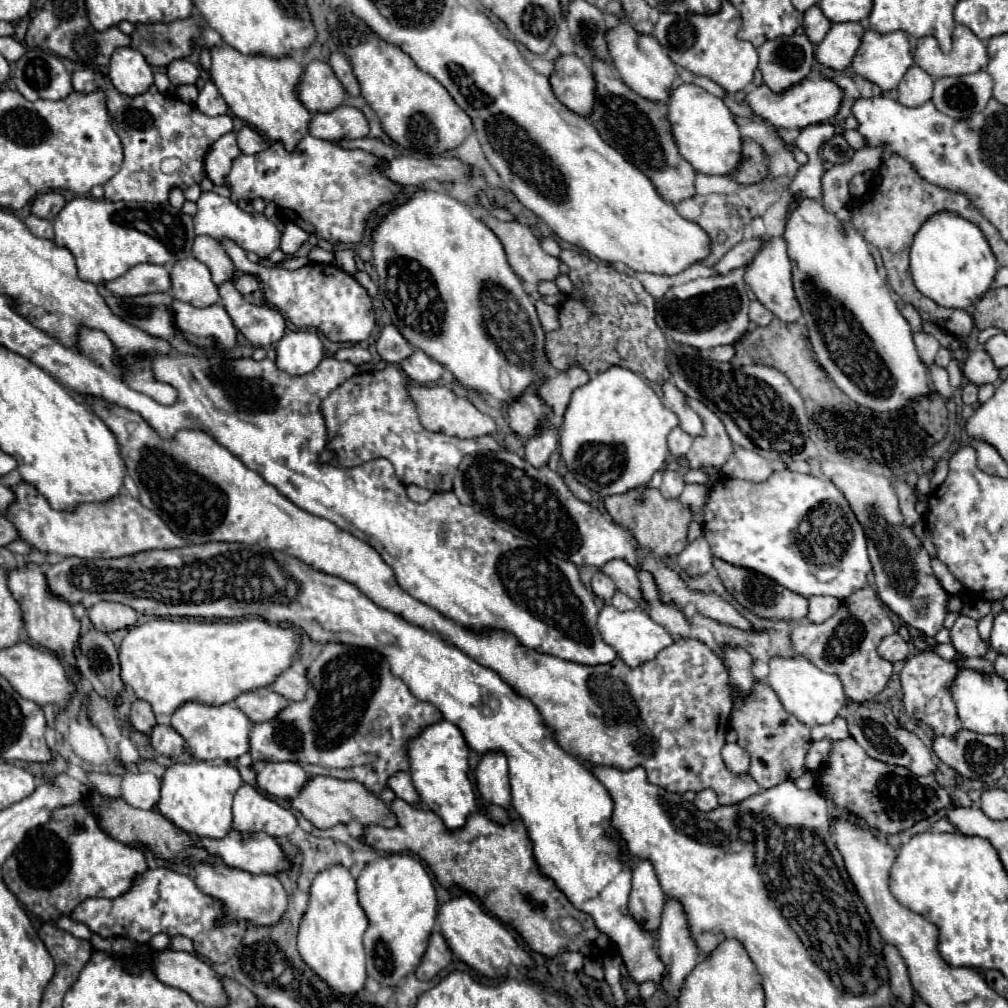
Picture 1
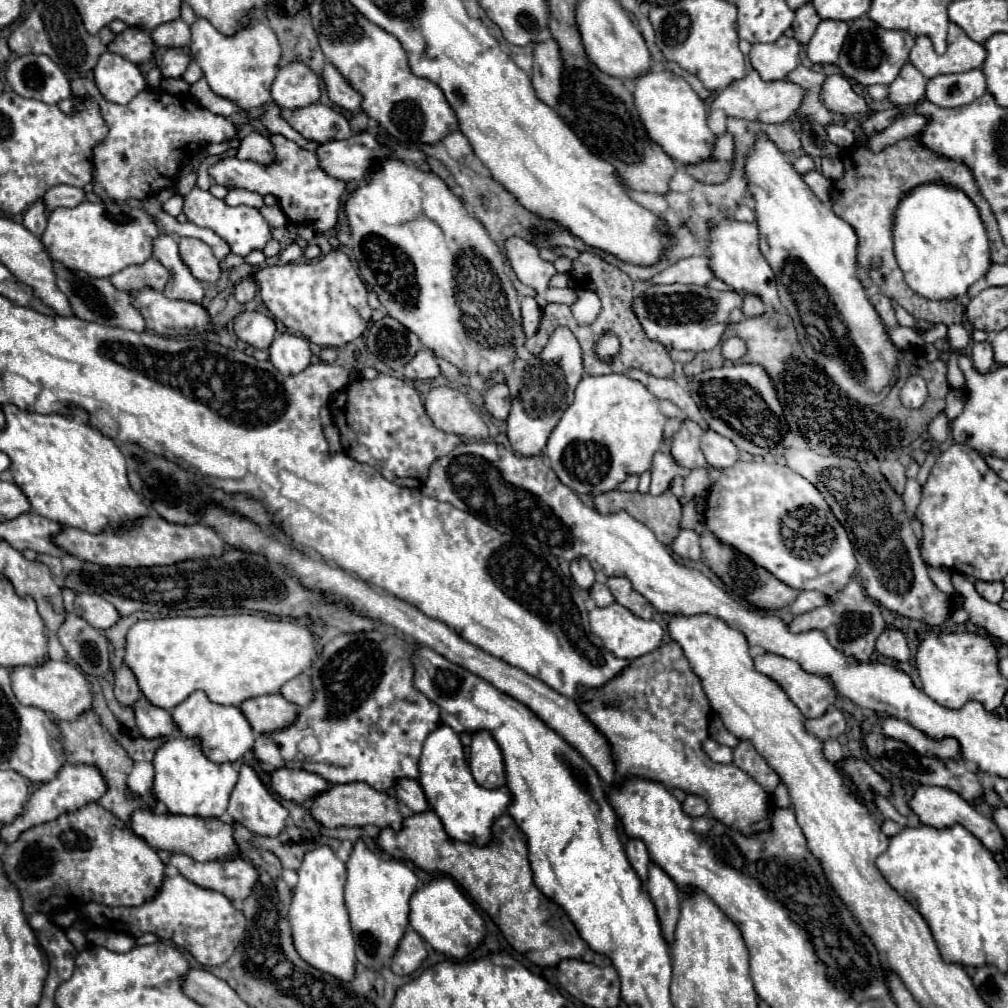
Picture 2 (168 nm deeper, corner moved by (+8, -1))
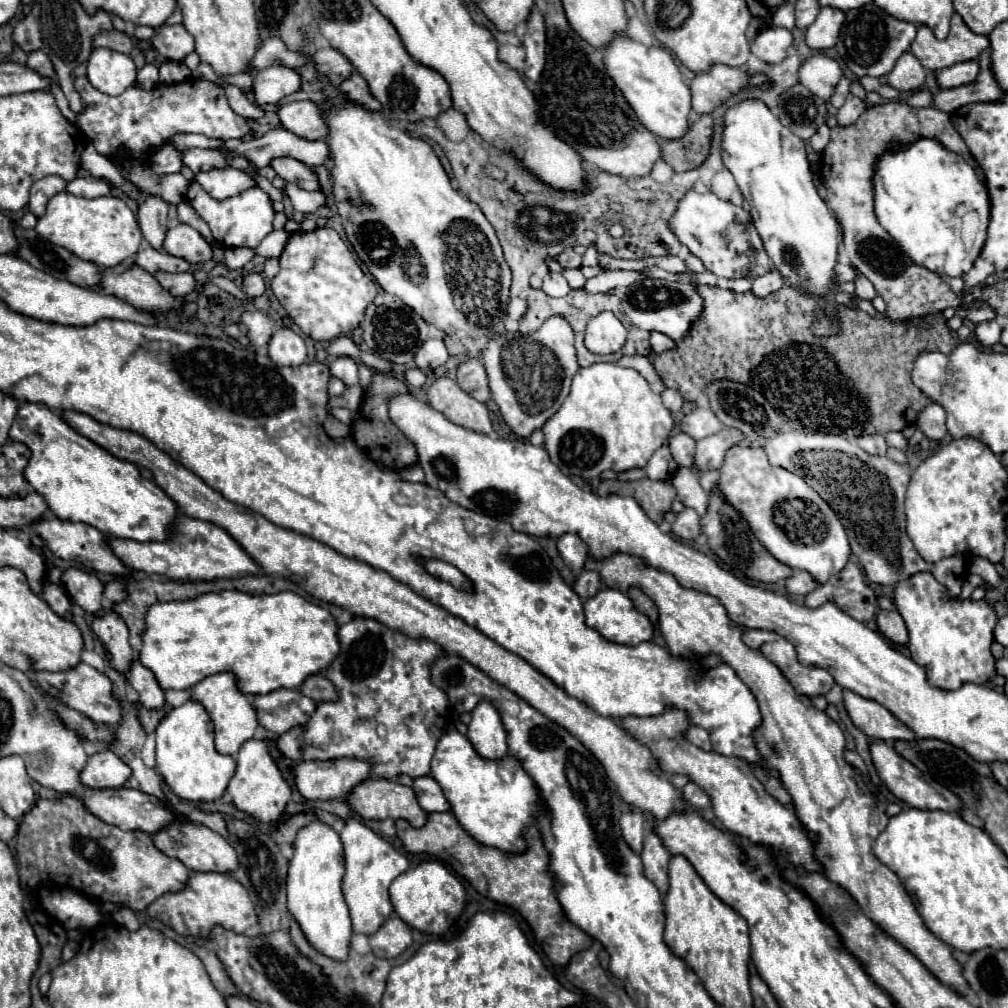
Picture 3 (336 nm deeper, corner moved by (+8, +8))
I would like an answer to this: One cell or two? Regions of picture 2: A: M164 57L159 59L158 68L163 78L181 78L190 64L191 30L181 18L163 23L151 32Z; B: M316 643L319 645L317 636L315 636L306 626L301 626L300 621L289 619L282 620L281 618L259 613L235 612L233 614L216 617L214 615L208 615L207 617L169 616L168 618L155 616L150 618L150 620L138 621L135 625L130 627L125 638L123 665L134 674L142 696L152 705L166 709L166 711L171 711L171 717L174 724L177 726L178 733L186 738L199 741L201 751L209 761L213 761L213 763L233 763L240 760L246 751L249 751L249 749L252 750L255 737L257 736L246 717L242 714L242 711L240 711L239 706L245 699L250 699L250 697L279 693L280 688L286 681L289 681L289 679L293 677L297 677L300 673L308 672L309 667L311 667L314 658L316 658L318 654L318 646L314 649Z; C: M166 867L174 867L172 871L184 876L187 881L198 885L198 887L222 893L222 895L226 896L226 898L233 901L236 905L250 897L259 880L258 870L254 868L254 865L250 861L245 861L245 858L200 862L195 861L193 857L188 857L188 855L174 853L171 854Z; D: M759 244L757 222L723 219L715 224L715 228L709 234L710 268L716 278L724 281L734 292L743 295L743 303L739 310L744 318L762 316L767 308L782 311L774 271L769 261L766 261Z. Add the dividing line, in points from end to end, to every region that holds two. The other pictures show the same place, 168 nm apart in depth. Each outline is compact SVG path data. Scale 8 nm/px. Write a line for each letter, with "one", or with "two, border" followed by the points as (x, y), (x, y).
A: two, border (163, 49), (167, 47), (179, 48), (190, 54)
B: two, border (238, 706), (212, 702), (201, 690), (196, 690), (170, 710)
C: one
D: two, border (743, 296), (745, 294), (754, 294), (767, 307)

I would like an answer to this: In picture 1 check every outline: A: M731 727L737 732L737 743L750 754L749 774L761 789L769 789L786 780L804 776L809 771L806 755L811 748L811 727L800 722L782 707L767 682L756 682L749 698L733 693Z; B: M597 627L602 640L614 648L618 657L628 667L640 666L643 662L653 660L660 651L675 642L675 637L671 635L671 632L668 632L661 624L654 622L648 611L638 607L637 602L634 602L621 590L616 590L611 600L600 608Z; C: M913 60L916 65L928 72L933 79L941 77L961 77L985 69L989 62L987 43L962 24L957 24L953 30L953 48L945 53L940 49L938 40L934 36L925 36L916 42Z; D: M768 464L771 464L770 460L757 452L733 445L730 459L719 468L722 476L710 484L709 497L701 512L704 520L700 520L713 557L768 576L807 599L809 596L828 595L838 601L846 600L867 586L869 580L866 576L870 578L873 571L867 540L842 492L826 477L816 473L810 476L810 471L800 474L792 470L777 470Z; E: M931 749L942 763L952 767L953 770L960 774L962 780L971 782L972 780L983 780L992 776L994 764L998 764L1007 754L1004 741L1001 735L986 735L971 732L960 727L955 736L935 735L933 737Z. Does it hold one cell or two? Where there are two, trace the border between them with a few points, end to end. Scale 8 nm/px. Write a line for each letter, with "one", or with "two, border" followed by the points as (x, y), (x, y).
A: one
B: two, border (608, 602), (621, 610), (638, 607)
C: one
D: two, border (774, 469), (767, 478), (761, 481), (722, 476)
E: one

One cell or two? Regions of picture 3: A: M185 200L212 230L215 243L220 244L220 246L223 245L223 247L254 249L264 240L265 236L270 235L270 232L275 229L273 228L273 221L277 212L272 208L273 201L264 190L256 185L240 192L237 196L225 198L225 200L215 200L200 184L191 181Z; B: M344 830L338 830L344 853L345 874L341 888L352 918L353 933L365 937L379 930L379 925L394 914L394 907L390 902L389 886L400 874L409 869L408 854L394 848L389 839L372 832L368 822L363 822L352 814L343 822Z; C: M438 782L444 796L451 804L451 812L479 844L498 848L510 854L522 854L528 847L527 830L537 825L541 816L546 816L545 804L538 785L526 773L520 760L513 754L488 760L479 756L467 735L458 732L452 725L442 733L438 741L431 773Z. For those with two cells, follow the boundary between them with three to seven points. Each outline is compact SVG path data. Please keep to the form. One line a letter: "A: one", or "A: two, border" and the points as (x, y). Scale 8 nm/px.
A: one
B: one
C: one

